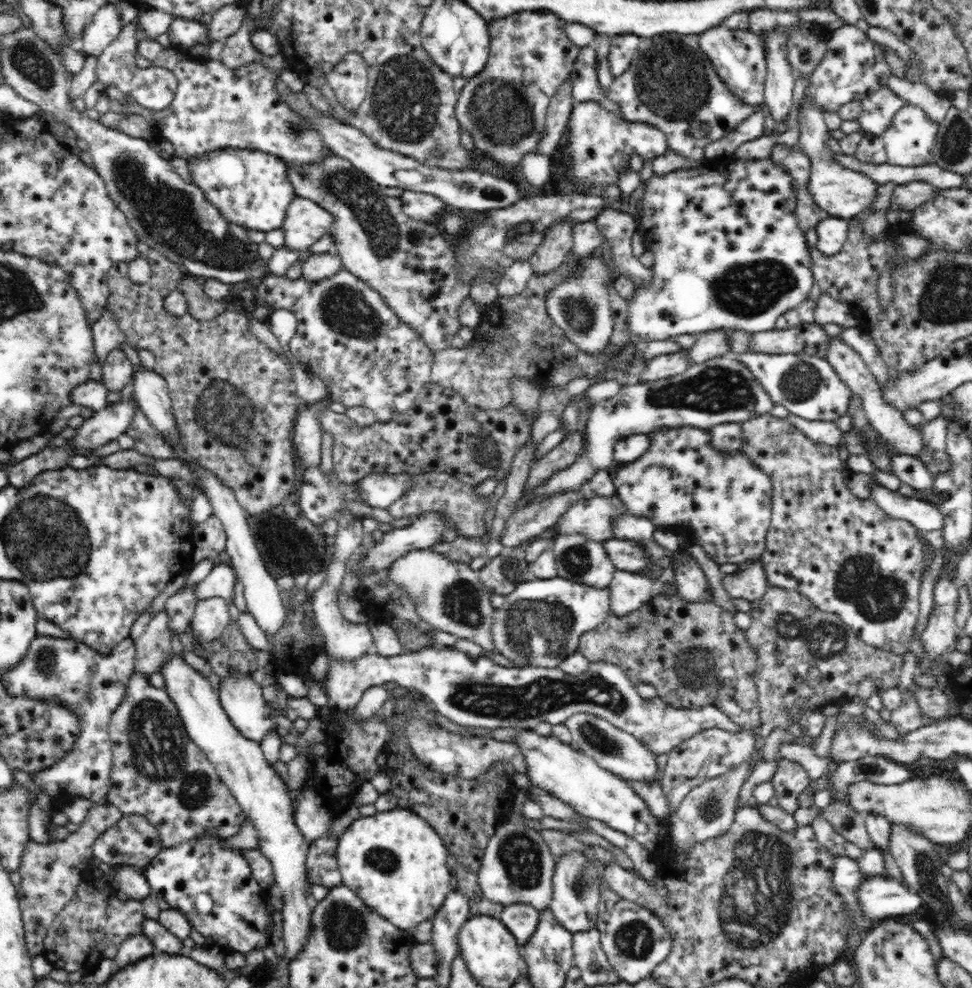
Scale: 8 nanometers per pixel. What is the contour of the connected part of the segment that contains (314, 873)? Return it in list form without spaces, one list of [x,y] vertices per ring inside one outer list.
[[[338,835],[322,836],[310,843],[306,855],[305,875],[309,884],[321,884],[326,888],[343,883],[337,863]]]

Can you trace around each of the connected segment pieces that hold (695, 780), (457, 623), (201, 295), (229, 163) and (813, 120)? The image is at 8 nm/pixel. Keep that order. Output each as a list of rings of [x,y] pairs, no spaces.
[[[707,728],[697,732],[693,737],[680,742],[668,755],[665,762],[663,777],[660,787],[670,801],[670,816],[675,812],[680,801],[688,794],[692,787],[700,786],[704,781],[710,780],[724,772],[730,770],[732,766],[746,764],[751,760],[751,754],[754,750],[753,730],[741,729],[741,731],[726,731],[722,728]]]
[[[415,549],[390,565],[391,579],[411,597],[414,597],[416,613],[437,631],[449,632],[464,640],[471,640],[486,652],[493,652],[492,625],[495,609],[491,604],[491,592],[480,582],[479,573],[469,564],[450,560],[429,549]]]
[[[184,275],[177,287],[183,292],[187,300],[187,313],[196,320],[213,319],[216,315],[224,312],[227,306],[225,300],[216,301],[209,298],[203,291],[200,280],[194,276]]]
[[[220,148],[219,151],[195,158],[193,162],[188,163],[188,169],[193,184],[203,189],[207,199],[220,209],[230,223],[265,233],[276,228],[283,228],[284,220],[287,218],[287,208],[296,198],[296,193],[288,176],[290,168],[280,157],[260,151]]]
[[[802,100],[799,106],[798,122],[800,125],[800,138],[798,138],[797,147],[810,159],[809,179],[807,182],[807,191],[811,194],[814,202],[825,210],[830,217],[841,219],[850,219],[856,216],[860,211],[869,209],[877,186],[869,176],[846,168],[836,159],[834,152],[830,150],[826,140],[831,137],[831,131],[826,126],[823,112],[811,104]]]

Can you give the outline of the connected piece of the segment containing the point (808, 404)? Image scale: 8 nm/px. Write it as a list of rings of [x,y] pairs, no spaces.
[[[740,353],[736,358],[750,370],[754,378],[764,387],[774,404],[781,404],[792,414],[806,420],[836,421],[848,414],[847,410],[855,396],[842,382],[838,373],[826,358],[809,354],[764,354]]]

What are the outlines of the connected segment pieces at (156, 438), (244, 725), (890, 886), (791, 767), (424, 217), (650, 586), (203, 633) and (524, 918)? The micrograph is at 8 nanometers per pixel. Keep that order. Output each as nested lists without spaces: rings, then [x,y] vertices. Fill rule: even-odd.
[[[141,410],[136,411],[130,426],[128,426],[125,432],[134,439],[135,449],[144,456],[168,460],[175,457],[175,455],[181,455],[181,451],[179,453],[173,452],[173,447],[169,446],[169,443],[154,430]]]
[[[238,672],[238,674],[232,674],[228,680],[222,680],[219,683],[218,693],[221,705],[242,736],[259,743],[264,740],[266,734],[278,728],[276,718],[278,718],[279,711],[275,705],[271,705],[264,699],[262,687],[254,682],[252,676]]]
[[[882,874],[864,880],[856,890],[859,912],[868,915],[872,920],[885,920],[886,918],[915,913],[922,906],[922,898],[918,896],[905,883],[898,883],[892,876]]]
[[[777,759],[777,768],[772,776],[771,784],[775,790],[778,806],[792,815],[800,807],[797,803],[798,795],[805,791],[811,784],[809,771],[800,763],[783,759]]]
[[[405,190],[399,199],[402,203],[402,210],[415,221],[430,222],[442,216],[448,207],[437,196],[411,190]]]
[[[671,566],[657,573],[655,577],[616,569],[608,586],[612,615],[622,618],[630,612],[639,610],[654,596],[663,592],[663,588],[668,583],[672,583],[676,587]]]
[[[220,597],[200,599],[195,607],[191,628],[202,642],[216,640],[228,626],[231,617],[228,600]]]
[[[514,903],[503,905],[501,920],[508,927],[508,931],[515,936],[517,944],[522,948],[528,943],[536,930],[541,911],[530,904]]]

